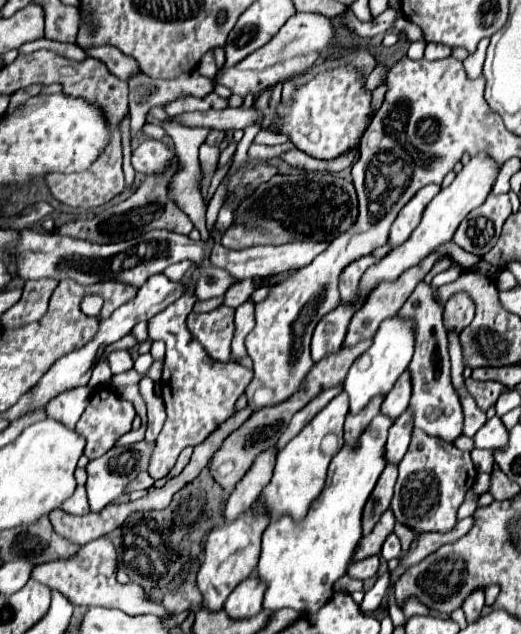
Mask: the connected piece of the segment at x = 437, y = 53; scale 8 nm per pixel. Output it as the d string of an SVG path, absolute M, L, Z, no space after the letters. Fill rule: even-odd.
M427 43L425 59L443 59L443 57L449 57L449 53L451 53L451 47L435 45L435 43Z

